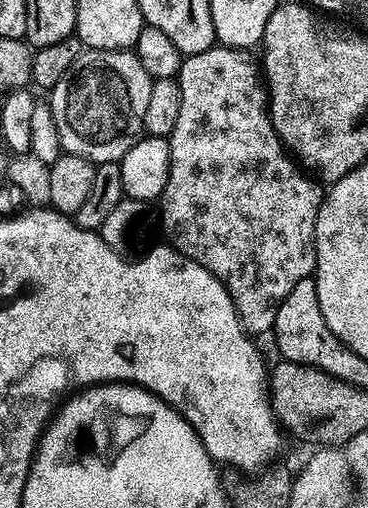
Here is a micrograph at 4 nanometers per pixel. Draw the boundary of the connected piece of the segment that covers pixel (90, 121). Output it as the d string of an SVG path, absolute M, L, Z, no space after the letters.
M83 49L82 55L60 76L48 94L48 105L56 120L56 132L60 132L60 144L67 154L87 158L95 164L118 162L132 148L132 144L143 137L144 111L148 109L148 96L152 96L154 79L140 64L137 53L129 50Z

